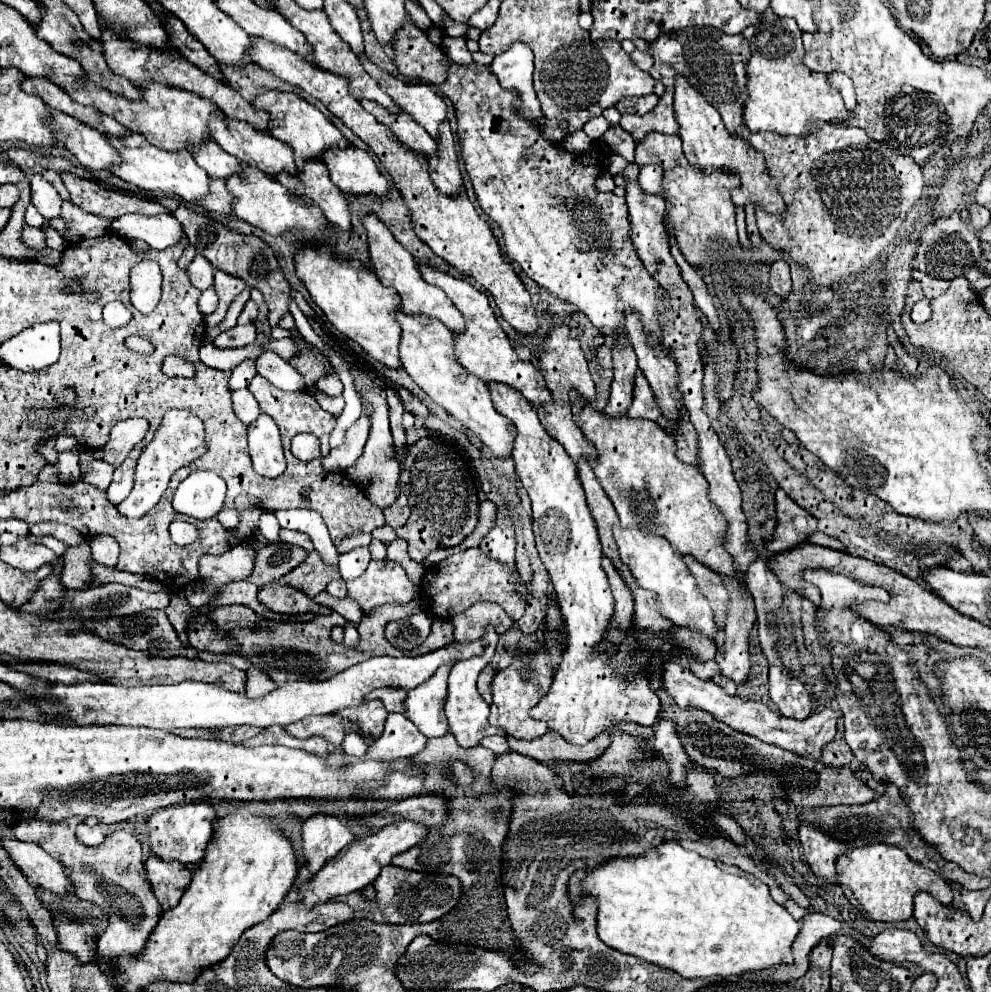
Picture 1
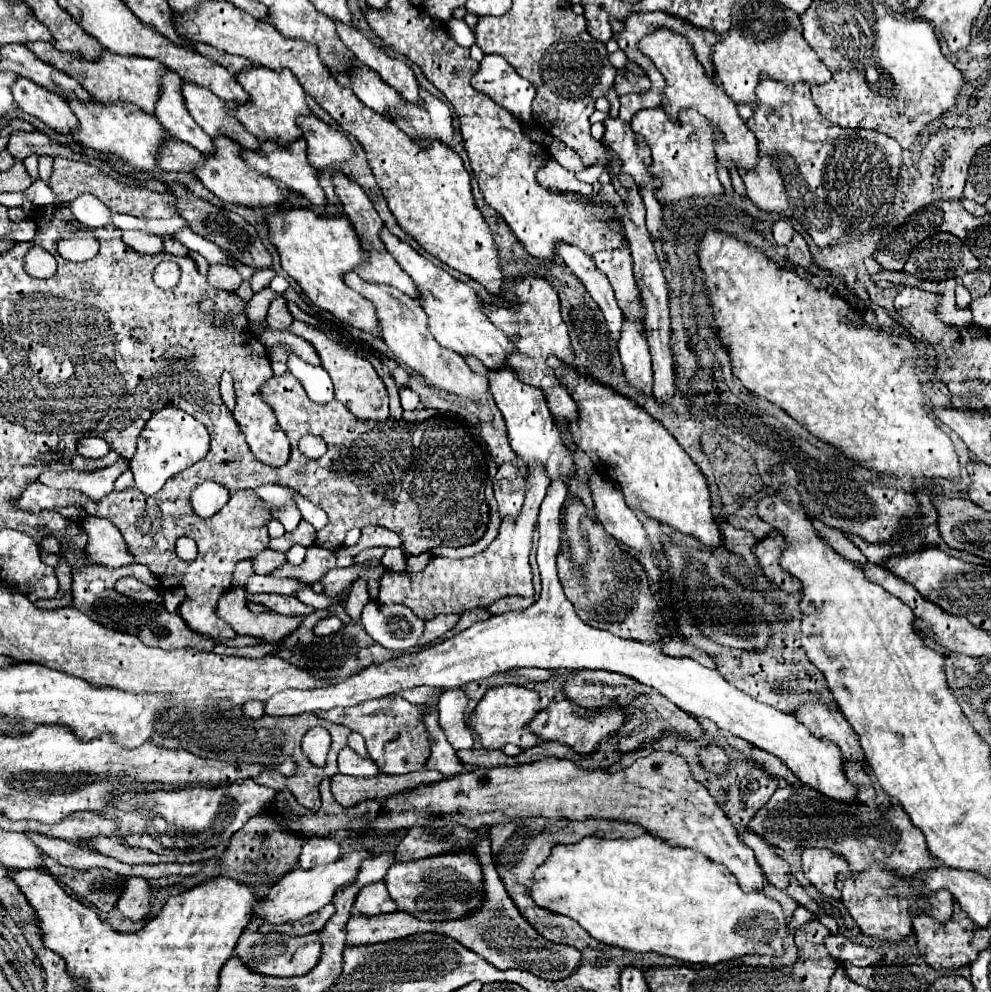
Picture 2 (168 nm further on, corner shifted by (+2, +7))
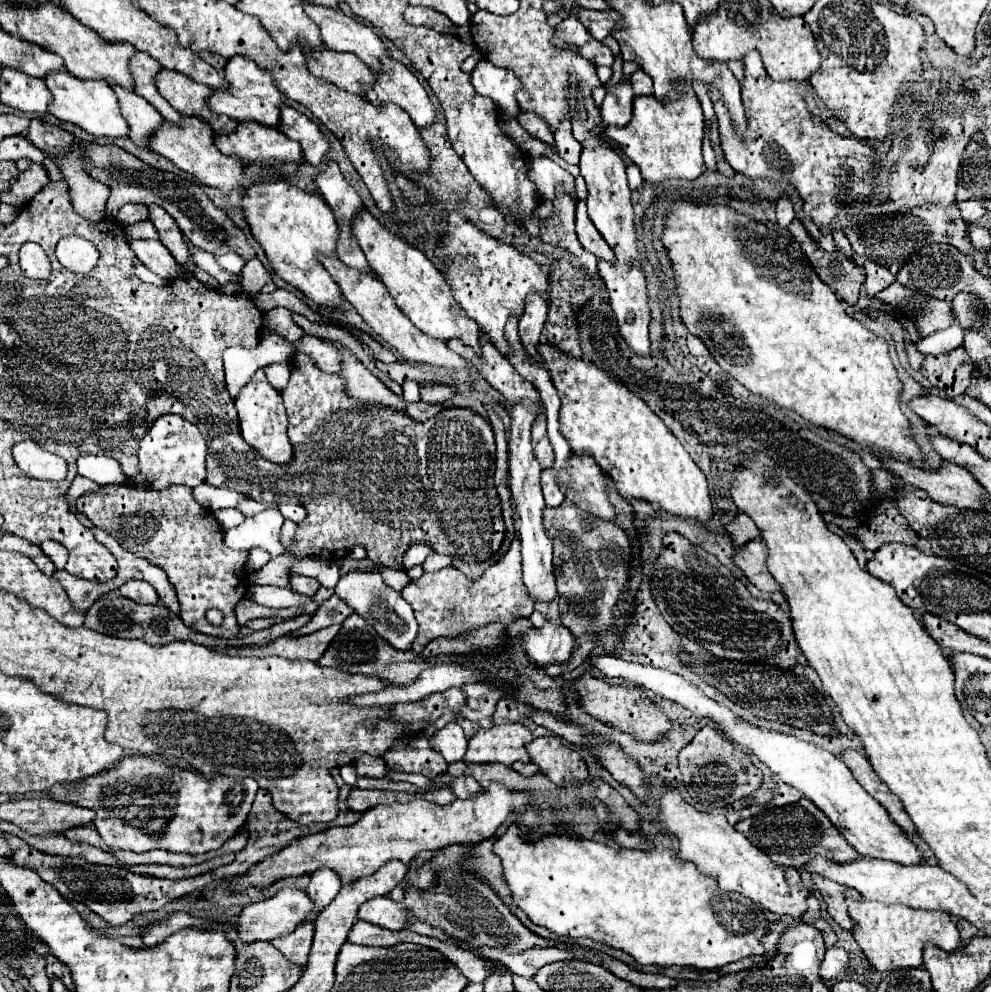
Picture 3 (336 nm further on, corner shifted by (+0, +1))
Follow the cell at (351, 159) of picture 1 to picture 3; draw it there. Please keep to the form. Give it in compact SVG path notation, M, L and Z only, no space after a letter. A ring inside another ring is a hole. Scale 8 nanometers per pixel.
M283 105L281 107L281 125L279 131L283 131L289 139L297 139L303 149L303 157L307 163L319 167L321 159L329 151L329 139L321 133L321 129L307 119L303 113Z

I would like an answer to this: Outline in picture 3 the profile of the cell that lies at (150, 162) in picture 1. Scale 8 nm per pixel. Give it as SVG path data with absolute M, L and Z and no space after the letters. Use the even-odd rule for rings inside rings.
M49 73L45 83L55 99L49 113L59 121L79 125L93 137L129 137L129 125L121 115L117 95L105 81L81 81L69 73Z

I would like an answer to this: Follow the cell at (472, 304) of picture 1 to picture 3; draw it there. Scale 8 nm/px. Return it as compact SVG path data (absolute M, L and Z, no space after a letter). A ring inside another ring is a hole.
M363 211L363 215L359 215L359 219L355 217L353 233L355 233L359 247L363 249L369 265L377 273L379 281L383 281L383 285L391 291L391 297L395 299L397 307L411 319L411 323L415 327L419 327L423 333L427 333L429 337L439 339L443 343L447 343L451 339L459 339L461 343L469 345L479 355L481 331L479 331L477 323L465 315L465 311L455 301L451 287L449 287L447 279L443 277L443 273L421 251L413 249L411 245L407 245L405 241L401 241L399 237L395 237L387 229L383 229L383 225L369 211Z

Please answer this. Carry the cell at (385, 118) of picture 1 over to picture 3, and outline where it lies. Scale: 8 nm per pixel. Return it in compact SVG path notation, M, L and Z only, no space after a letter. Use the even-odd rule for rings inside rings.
M321 49L315 53L305 53L307 67L315 77L323 77L337 87L365 97L365 89L375 85L375 75L371 69L353 53L337 53L331 49Z

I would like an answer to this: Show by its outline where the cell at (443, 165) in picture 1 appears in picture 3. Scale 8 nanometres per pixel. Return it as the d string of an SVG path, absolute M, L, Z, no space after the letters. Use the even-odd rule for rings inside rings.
M383 59L383 65L385 73L377 75L377 83L373 87L379 99L385 105L387 103L399 105L419 129L431 127L437 113L425 87L403 63L393 59Z

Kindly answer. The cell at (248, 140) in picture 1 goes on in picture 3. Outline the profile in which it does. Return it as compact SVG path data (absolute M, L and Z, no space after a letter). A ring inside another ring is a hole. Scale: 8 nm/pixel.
M163 69L157 75L157 87L159 93L171 103L171 107L175 107L183 115L207 121L219 135L221 133L229 135L237 129L235 121L231 121L225 115L217 115L207 107L209 95L213 95L213 91L207 85L199 85L187 75Z

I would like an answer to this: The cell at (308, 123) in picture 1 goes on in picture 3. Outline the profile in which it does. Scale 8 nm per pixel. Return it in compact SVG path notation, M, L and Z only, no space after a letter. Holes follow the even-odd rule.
M233 57L227 61L225 79L229 81L229 89L227 91L213 91L213 95L209 99L209 107L215 113L227 115L237 123L255 121L265 127L279 127L281 105L285 101L285 95L277 89L271 71L259 69L253 61L249 61L245 57Z

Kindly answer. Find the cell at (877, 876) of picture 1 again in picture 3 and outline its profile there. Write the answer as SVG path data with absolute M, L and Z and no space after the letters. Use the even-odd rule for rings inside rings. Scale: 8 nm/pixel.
M847 899L847 905L849 917L855 923L853 937L877 971L919 967L925 941L931 941L945 951L955 951L961 945L959 931L951 915L923 915L925 911L915 909L909 909L911 915L887 915L887 905L869 899Z

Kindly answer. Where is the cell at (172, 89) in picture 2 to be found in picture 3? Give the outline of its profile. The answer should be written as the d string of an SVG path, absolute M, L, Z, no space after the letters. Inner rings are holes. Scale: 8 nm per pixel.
M137 53L131 59L131 71L133 71L133 77L135 77L135 93L145 97L163 115L165 121L179 123L181 115L159 95L157 85L155 85L155 75L159 71L163 71L163 67L153 57L149 57L145 53Z

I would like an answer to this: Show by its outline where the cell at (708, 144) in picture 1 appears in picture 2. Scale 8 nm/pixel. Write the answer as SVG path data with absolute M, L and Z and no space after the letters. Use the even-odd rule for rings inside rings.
M657 29L643 37L637 43L639 51L653 61L653 65L661 71L665 77L665 95L661 101L661 109L669 117L677 117L681 109L697 109L701 117L709 121L709 125L715 131L723 133L723 141L717 143L717 159L725 167L743 167L751 169L751 165L757 163L757 141L755 135L747 129L745 121L737 113L737 105L731 101L731 97L705 73L703 65L699 65L693 47L689 41L671 29Z

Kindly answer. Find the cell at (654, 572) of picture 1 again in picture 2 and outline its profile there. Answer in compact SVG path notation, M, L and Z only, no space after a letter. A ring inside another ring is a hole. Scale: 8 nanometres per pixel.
M595 471L589 477L589 489L591 489L593 503L595 503L597 519L601 521L605 531L609 535L613 535L615 539L623 541L631 549L653 555L653 547L647 541L647 535L645 535L641 521L627 507L619 487L613 481L603 479L603 477L605 475L601 475L599 471Z

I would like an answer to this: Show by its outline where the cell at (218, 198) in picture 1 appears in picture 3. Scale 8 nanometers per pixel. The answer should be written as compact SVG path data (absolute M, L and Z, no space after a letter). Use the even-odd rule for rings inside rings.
M113 83L113 91L117 93L119 97L119 105L121 105L121 113L125 117L125 121L129 123L131 127L131 141L141 147L141 149L147 149L151 151L149 147L149 141L151 141L151 135L163 125L163 117L159 115L159 111L147 103L143 97L119 87Z

